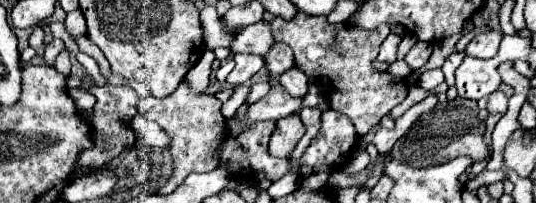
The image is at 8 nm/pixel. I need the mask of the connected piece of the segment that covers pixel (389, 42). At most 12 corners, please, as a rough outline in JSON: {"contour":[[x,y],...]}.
{"contour":[[395,33],[383,41],[377,61],[393,63],[401,41]]}

